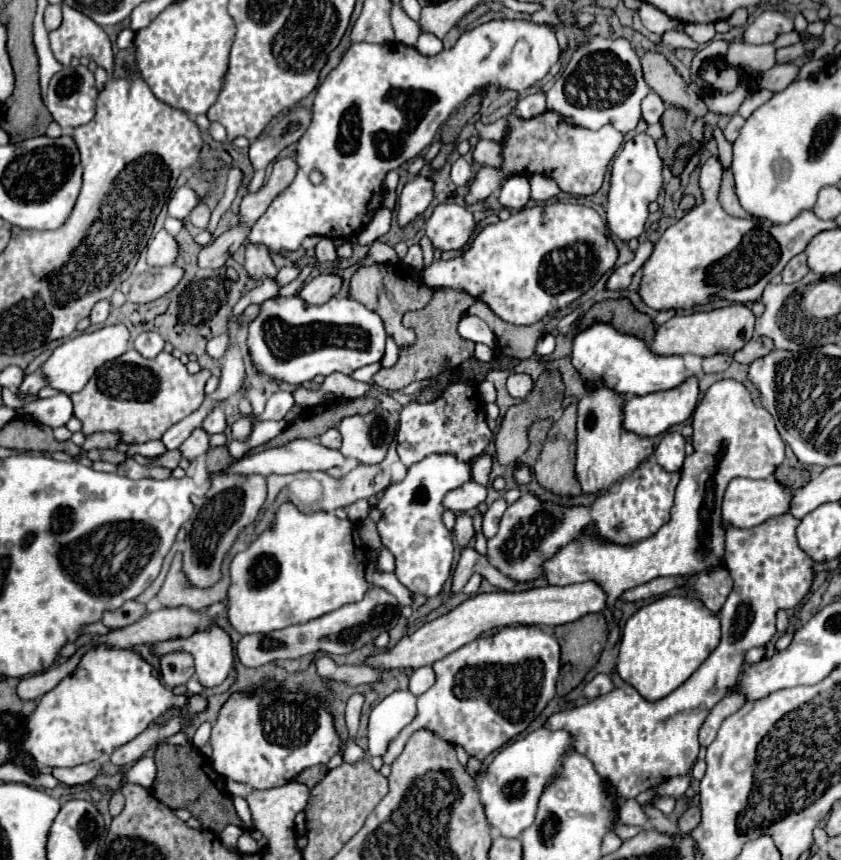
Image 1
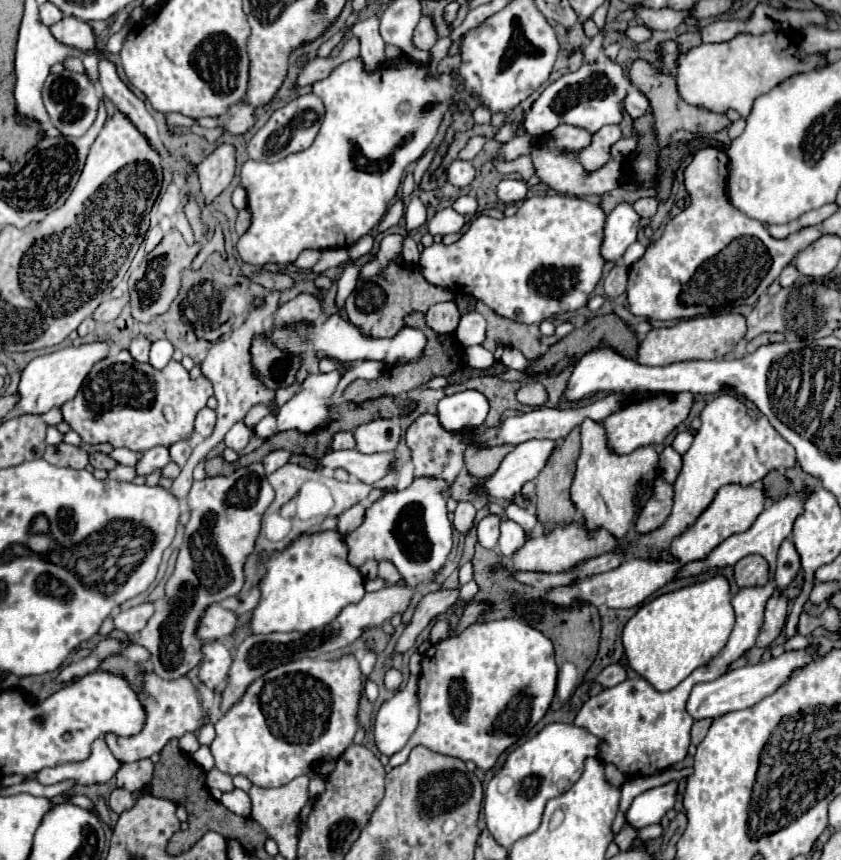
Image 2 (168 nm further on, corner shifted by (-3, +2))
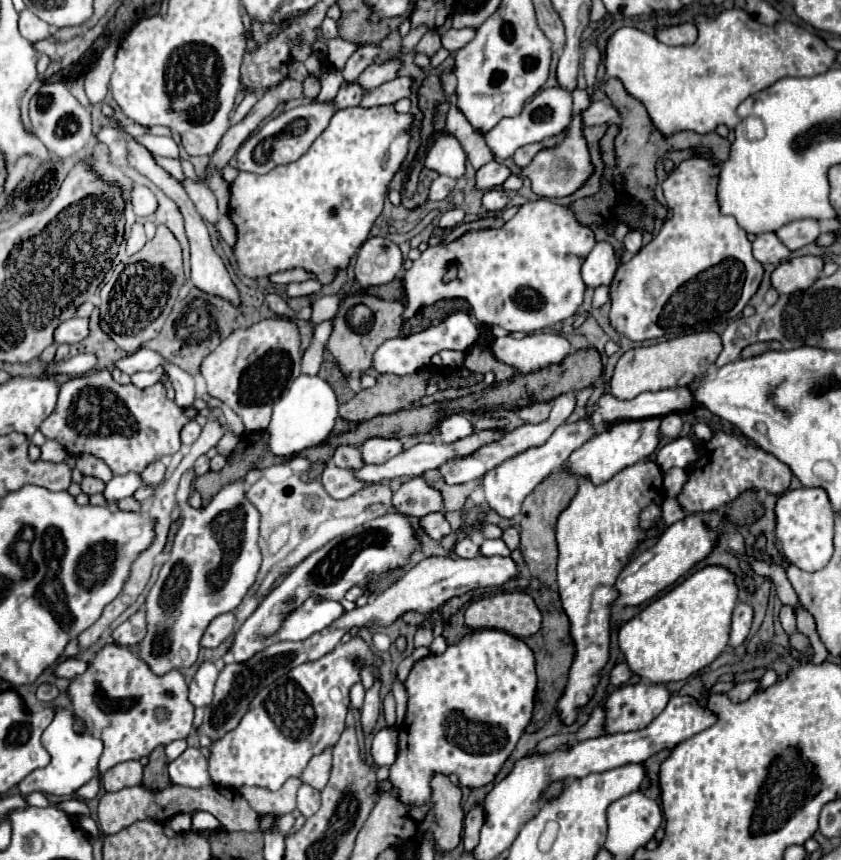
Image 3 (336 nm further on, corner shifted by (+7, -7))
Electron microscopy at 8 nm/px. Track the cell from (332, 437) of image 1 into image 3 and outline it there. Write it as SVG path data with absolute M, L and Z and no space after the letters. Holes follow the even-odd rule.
M340 445L336 451L334 451L334 457L332 457L332 463L338 465L338 467L362 467L362 457L360 457L360 451L356 445Z

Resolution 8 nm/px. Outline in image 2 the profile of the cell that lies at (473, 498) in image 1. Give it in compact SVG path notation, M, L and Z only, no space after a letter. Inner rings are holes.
M528 440L514 446L496 474L482 482L486 494L512 502L516 494L520 494L522 486L540 474L556 444L558 440Z

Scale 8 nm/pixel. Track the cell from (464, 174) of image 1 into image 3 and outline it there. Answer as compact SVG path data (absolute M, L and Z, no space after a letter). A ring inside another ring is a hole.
M440 175L436 181L432 181L432 185L430 185L430 195L428 195L428 199L430 201L442 201L442 199L446 199L450 193L452 193L452 189L454 189L454 185L456 185L456 181L452 179L452 177L446 177L446 175Z

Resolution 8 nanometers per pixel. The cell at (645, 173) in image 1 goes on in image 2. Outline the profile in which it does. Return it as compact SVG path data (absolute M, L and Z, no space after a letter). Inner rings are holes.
M618 204L612 214L606 218L604 240L602 240L602 258L606 262L620 262L626 248L636 242L640 216L634 212L630 204Z

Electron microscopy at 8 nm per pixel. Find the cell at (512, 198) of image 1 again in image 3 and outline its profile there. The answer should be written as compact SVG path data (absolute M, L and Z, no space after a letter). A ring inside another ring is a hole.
M490 189L482 197L482 205L488 211L502 211L508 205L508 201L510 201L510 197L504 189Z

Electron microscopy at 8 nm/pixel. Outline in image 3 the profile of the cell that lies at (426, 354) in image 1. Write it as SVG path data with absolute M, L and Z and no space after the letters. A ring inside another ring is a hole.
M424 369L424 375L404 375L404 377L380 375L376 379L374 387L358 391L348 403L342 403L338 407L338 413L340 413L342 419L358 423L358 421L372 419L374 415L386 415L386 413L394 413L394 411L400 411L400 409L408 409L412 403L416 403L416 401L420 401L424 397L430 373L432 373L430 369Z

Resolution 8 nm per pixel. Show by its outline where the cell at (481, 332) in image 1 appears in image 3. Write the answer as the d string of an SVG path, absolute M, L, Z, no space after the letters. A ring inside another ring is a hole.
M462 311L452 313L450 317L446 317L440 325L436 327L428 327L426 335L414 333L408 337L394 337L394 339L386 339L380 349L374 353L372 359L372 369L380 375L384 373L394 373L394 375L410 375L422 367L426 367L432 359L432 355L436 355L442 349L454 349L454 351L466 351L474 345L474 339L478 337L474 323L470 321L470 317Z

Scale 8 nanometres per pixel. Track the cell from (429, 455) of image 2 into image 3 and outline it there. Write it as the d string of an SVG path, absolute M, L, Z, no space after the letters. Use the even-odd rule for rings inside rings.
M422 475L402 483L400 489L394 493L392 501L398 511L410 517L418 517L418 519L436 511L444 511L442 493L430 487Z

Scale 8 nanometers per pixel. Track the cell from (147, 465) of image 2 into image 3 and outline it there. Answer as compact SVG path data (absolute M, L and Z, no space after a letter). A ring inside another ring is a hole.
M124 473L124 475L116 475L112 477L108 483L106 483L106 489L104 489L104 497L106 501L114 499L114 501L120 501L128 495L134 495L134 491L142 487L142 477L140 473Z

